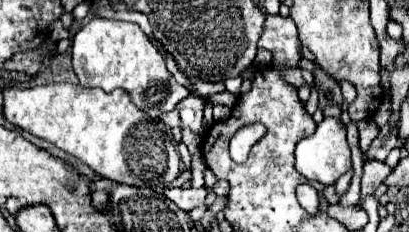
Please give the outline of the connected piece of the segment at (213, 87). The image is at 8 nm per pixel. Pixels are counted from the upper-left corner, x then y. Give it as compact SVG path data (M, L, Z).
M189 79L189 83L193 87L193 91L191 91L192 95L197 95L197 97L205 97L209 93L221 93L221 91L225 91L223 83L207 83L207 81L199 81L199 79Z

